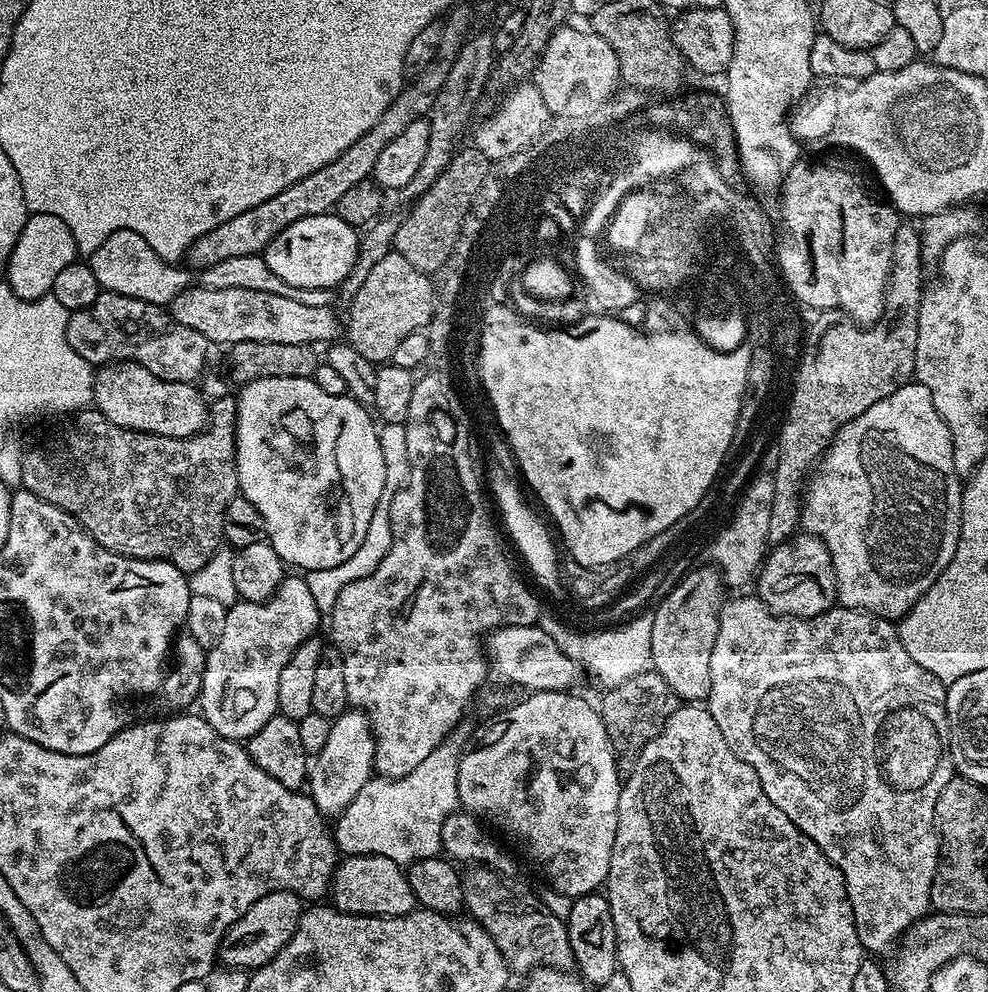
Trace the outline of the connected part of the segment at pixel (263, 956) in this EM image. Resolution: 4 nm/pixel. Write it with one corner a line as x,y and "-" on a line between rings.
271,892
258,898
258,902
254,902
254,906
250,906
250,910
246,910
246,914
242,914
242,918
238,918
238,922
234,922
234,926
225,934
218,953
219,963
245,970
261,968
276,957
286,942
290,942
300,921
301,911
301,897
294,892

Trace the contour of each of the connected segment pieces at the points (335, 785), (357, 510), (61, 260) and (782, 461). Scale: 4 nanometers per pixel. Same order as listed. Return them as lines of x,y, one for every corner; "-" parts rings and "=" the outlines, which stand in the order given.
349,710
331,721
326,744
322,750
311,757
306,781
307,795
312,797
321,816
325,818
339,816
340,811
354,798
354,794
358,794
358,790
362,790
362,786
366,786
366,782
373,779
375,753
376,739
372,733
372,724
365,713
359,710
=
260,376
249,380
239,391
236,486
239,495
245,496
250,506
262,514
268,531
267,543
285,565
292,567
293,564
296,567
293,569
308,574
346,562
346,558
362,546
362,538
366,538
366,530
370,530
370,518
374,518
386,496
386,462
382,458
377,425
372,425
373,413
347,394
326,394
312,378
=
45,212
31,213
22,234
18,236
18,241
11,250
4,278
16,297
23,300
37,300
51,291
59,271
77,263
79,256
74,234
62,218
=
901,222
894,234
892,269
888,275
888,287
884,290
884,312
871,326
861,326
853,322
839,310
830,310
820,320
812,336
808,359
804,362
800,375
800,385
796,391
795,403
787,426
782,426
783,443
780,444
780,457
774,461
776,469
770,472
774,482
774,502
770,506
769,545
783,544
797,535
800,528
800,505
806,488
806,477
819,465
832,440
840,428
846,426
858,414
866,414
874,402
882,402
894,390
913,379
916,370
916,347
918,346
918,318
920,299
926,291
924,267
926,261
920,251
920,228
912,222

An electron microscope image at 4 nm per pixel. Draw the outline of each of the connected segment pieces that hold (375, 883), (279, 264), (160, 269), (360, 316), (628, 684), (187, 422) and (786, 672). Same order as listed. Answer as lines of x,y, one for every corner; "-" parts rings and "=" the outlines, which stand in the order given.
344,856
332,876
330,900
339,912
355,916
404,916
418,907
407,871
381,856
=
323,212
317,216
307,216
294,226
286,226
282,234
270,242
262,255
266,266
274,270
282,282
290,282
290,286
299,288
326,288
343,285
344,280
352,273
356,265
357,254
360,252
361,233
353,225
342,222
334,214
=
118,230
110,234
98,249
89,253
88,263
103,291
138,297
163,308
171,305
174,298
192,282
187,269
180,269
179,265
164,260
151,249
146,238
132,230
=
390,250
386,258
382,258
382,262
378,262
378,266
370,270
370,274
366,274
366,282
358,286
358,294
350,297
349,304
352,305
348,308
348,320
346,316
347,343
352,344
354,350
362,354
362,358
366,358
374,365
379,366
391,361
394,349
402,342
402,338
429,327
433,316
432,301
433,281
429,273
419,272
414,266
410,266
410,262
406,262
406,258
402,258
402,254
=
655,670
634,674
620,684
611,685
605,692
608,693
598,703
598,711
606,726
612,749
616,752
616,768
624,774
636,763
638,754
644,749
645,739
660,733
670,714
674,714
674,710
681,707
682,701
670,688
666,678
662,678
=
109,362
95,369
92,404
114,426
170,438
186,438
203,432
208,422
209,401
195,383
174,382
150,374
141,364
=
741,594
721,607
720,633
710,658
710,686
712,693
708,695
706,707
714,722
718,722
722,738
726,738
730,750
734,750
734,754
738,754
738,758
742,758
742,762
758,774
762,790
766,790
766,798
770,798
770,802
774,802
774,806
778,806
778,810
782,810
782,814
786,814
786,818
790,818
802,834
810,837
842,874
854,914
854,926
865,953
887,953
912,925
930,912
930,886
940,861
936,807
946,782
950,782
954,775
946,714
947,687
934,678
930,670
922,670
922,666
910,658
906,646
902,646
900,641
897,625
891,620
843,606
834,606
829,612
812,616
809,620
800,620
797,616
777,616
752,594

